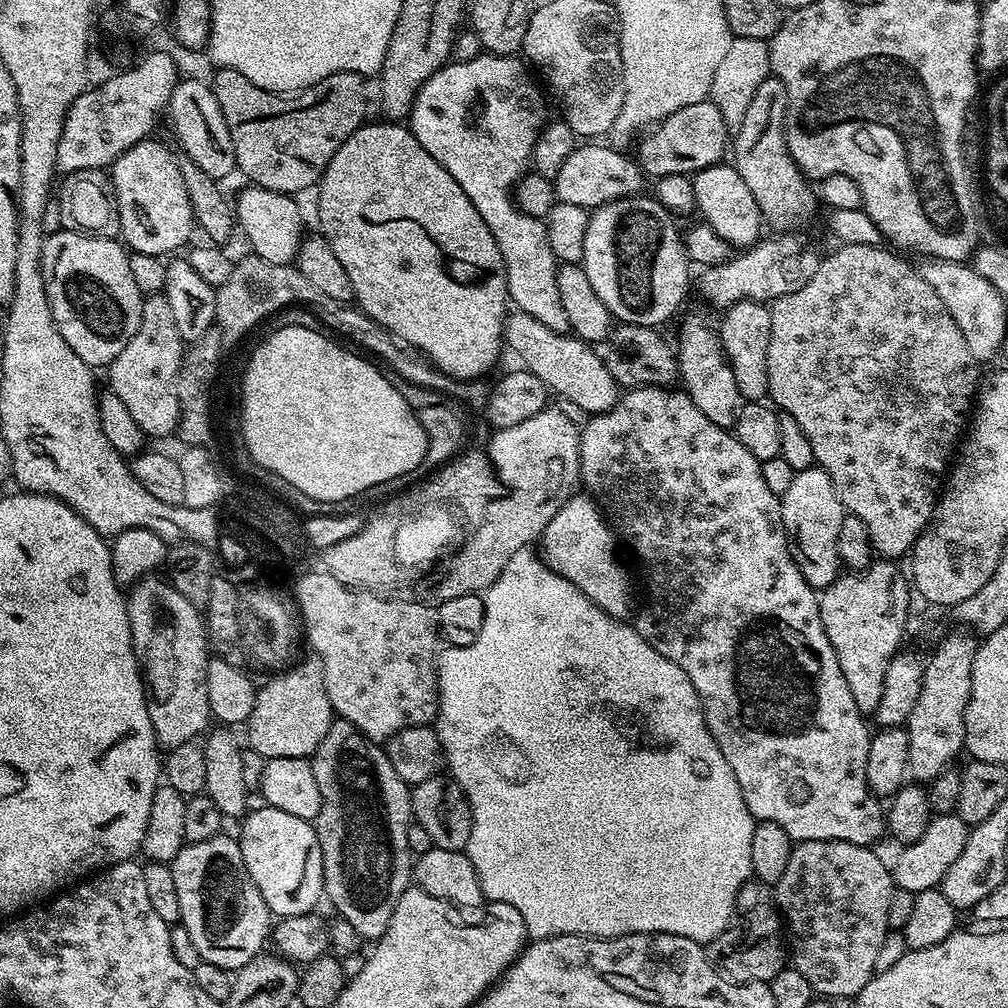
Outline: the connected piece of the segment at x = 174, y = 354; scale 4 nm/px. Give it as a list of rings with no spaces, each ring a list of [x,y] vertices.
[[[163,294],[144,296],[142,322],[138,334],[126,342],[122,354],[107,365],[107,387],[129,408],[130,415],[138,426],[142,426],[145,437],[168,436],[180,427],[180,397],[178,377],[180,363],[184,361],[186,345],[178,334],[178,326]]]

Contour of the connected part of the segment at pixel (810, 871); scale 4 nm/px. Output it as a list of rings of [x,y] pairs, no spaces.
[[[837,840],[799,841],[792,849],[786,871],[774,886],[774,903],[790,937],[791,967],[796,968],[798,974],[806,978],[806,982],[810,982],[817,997],[856,996],[878,971],[880,951],[888,936],[888,915],[892,912],[894,881],[889,865],[884,865],[879,854],[872,851],[876,850],[863,844]]]

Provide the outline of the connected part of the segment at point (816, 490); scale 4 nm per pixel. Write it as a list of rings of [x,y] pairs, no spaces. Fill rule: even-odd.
[[[818,466],[797,472],[786,494],[780,499],[780,520],[795,550],[796,564],[802,578],[806,578],[811,588],[828,588],[841,575],[838,534],[845,515],[830,476]]]

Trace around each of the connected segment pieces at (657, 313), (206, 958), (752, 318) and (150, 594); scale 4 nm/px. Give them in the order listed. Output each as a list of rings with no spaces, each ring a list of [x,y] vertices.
[[[644,195],[624,196],[620,200],[604,204],[589,215],[582,267],[586,270],[586,278],[590,278],[590,286],[594,286],[594,294],[602,298],[617,321],[656,328],[666,323],[687,298],[688,288],[690,292],[690,261],[688,251],[684,249],[681,229],[676,229],[676,224],[672,221],[675,220],[673,213],[663,208],[651,195]]]
[[[221,834],[206,838],[206,842],[185,843],[181,852],[172,860],[171,866],[174,887],[178,889],[178,903],[182,905],[180,923],[190,934],[203,963],[224,968],[232,974],[265,951],[264,943],[269,943],[274,917],[262,894],[258,894],[258,886],[254,886],[246,870],[246,862],[242,862],[239,839],[232,837],[231,840],[228,834]]]
[[[739,300],[723,309],[724,316],[718,323],[720,347],[724,349],[724,357],[728,359],[730,370],[734,372],[734,382],[738,382],[738,390],[744,395],[745,401],[760,402],[768,396],[768,371],[766,370],[766,350],[770,346],[770,318],[772,309],[767,303],[758,300]]]
[[[149,574],[143,580],[137,580],[131,585],[126,599],[132,631],[132,645],[137,657],[142,658],[142,675],[146,685],[150,722],[154,726],[157,745],[161,749],[171,750],[182,746],[182,742],[197,739],[209,727],[206,666],[210,659],[210,641],[201,609],[189,602],[182,594],[178,594],[175,586],[163,575],[161,576],[160,574]]]

